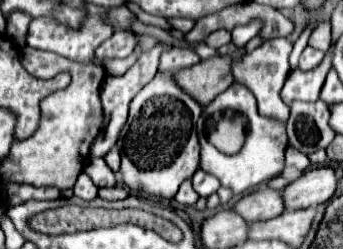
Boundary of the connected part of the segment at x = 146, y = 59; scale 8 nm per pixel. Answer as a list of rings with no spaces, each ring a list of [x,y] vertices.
[[[157,42],[157,48],[153,48],[151,52],[145,52],[141,54],[141,58],[123,74],[123,76],[107,76],[103,80],[103,86],[101,86],[101,104],[103,104],[103,112],[105,112],[105,128],[103,128],[103,136],[93,142],[93,148],[89,148],[89,156],[105,156],[111,146],[115,146],[117,138],[119,138],[119,132],[121,128],[125,126],[127,122],[127,112],[129,112],[129,102],[131,98],[135,96],[137,90],[141,90],[155,74],[157,74],[157,66],[159,66],[159,56],[163,54],[165,46],[171,46],[167,42]]]

